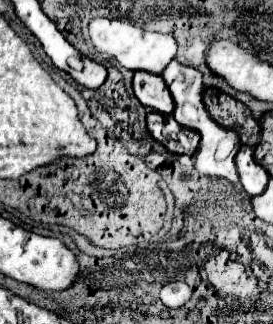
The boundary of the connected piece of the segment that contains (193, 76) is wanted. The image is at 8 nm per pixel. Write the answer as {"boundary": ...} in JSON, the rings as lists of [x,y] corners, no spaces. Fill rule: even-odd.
{"boundary":[[[174,59],[172,63],[168,63],[166,71],[162,73],[162,79],[166,81],[166,85],[168,85],[170,93],[172,93],[172,99],[174,99],[174,113],[172,113],[174,119],[176,119],[182,127],[188,127],[188,129],[194,129],[194,131],[200,133],[200,145],[198,145],[198,149],[196,149],[194,155],[192,155],[196,171],[202,173],[202,175],[223,177],[228,179],[231,183],[237,183],[239,181],[239,175],[235,165],[235,155],[237,151],[232,151],[224,161],[218,161],[218,159],[214,157],[214,153],[216,153],[216,147],[218,147],[218,143],[220,143],[222,139],[226,139],[226,137],[236,139],[238,135],[236,135],[234,131],[230,131],[230,129],[224,129],[224,127],[216,125],[216,123],[210,119],[210,115],[206,113],[204,103],[202,103],[202,89],[204,89],[204,85],[202,85],[202,73],[200,73],[198,69],[194,69],[194,67],[182,65],[182,63],[178,63],[178,61]]]}

